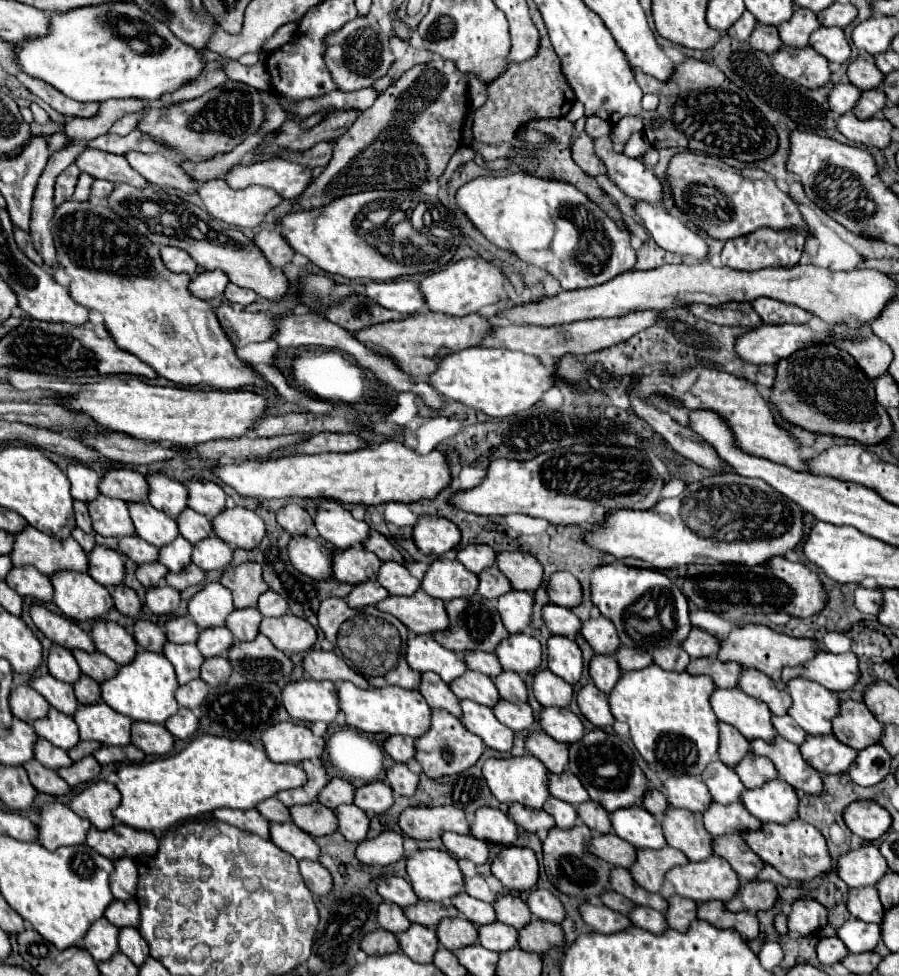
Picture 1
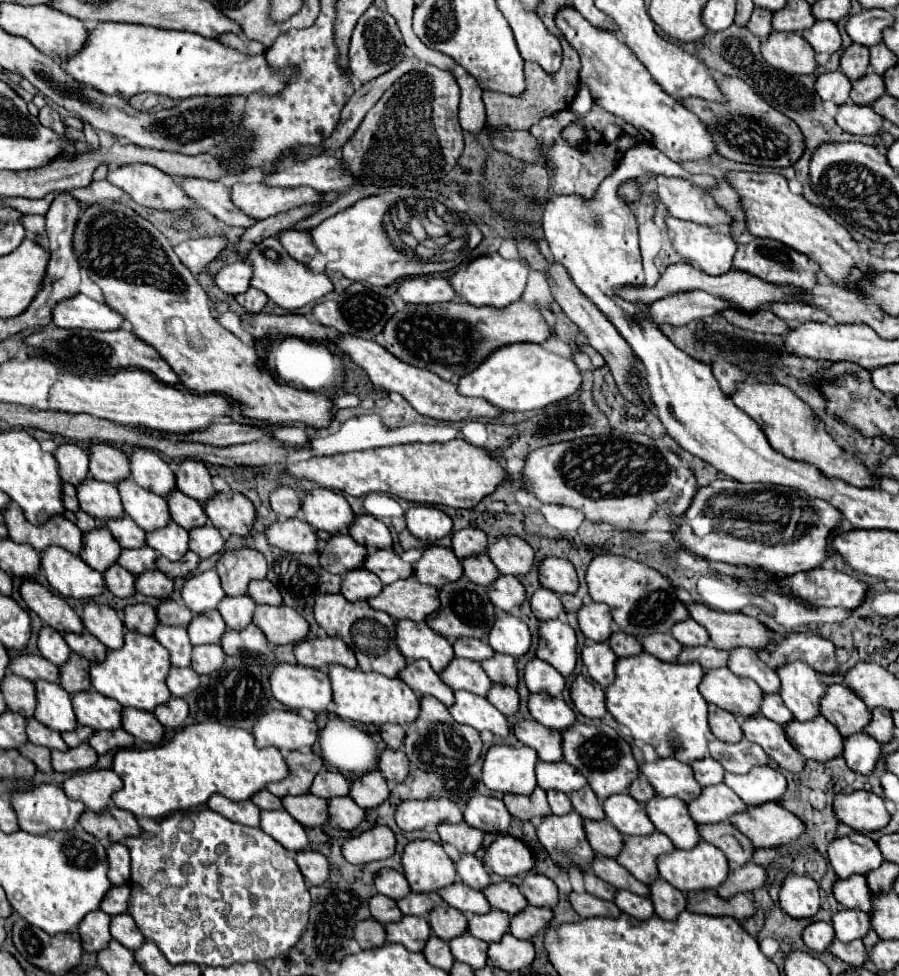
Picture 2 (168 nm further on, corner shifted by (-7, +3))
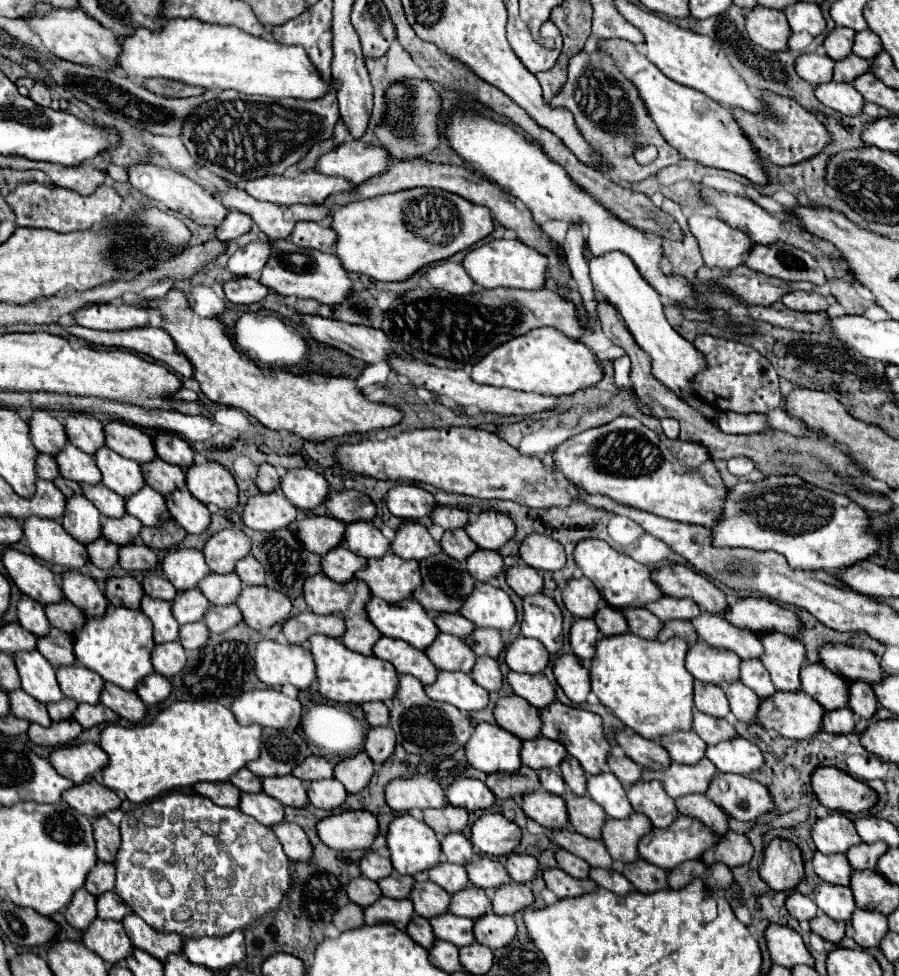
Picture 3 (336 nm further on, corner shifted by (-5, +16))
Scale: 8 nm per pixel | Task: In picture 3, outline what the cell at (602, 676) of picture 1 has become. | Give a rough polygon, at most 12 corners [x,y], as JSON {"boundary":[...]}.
{"boundary":[[591,618],[573,620],[569,644],[585,666],[599,630]]}

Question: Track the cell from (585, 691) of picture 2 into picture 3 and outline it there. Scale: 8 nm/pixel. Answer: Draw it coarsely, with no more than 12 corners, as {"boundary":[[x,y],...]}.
{"boundary":[[573,652],[553,660],[553,674],[571,702],[591,692],[589,670]]}

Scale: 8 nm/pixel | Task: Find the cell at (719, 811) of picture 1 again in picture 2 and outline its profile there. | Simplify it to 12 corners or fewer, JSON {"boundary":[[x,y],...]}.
{"boundary":[[711,785],[689,803],[699,825],[729,821],[747,805],[727,785]]}

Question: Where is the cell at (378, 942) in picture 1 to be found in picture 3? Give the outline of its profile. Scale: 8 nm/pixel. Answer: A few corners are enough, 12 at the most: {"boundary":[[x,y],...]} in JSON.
{"boundary":[[345,904],[331,922],[341,932],[363,926],[363,908]]}

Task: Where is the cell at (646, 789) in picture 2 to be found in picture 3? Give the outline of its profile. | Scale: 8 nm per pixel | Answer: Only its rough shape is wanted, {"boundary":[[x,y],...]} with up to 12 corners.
{"boundary":[[613,754],[607,768],[623,782],[641,780],[641,768],[631,758]]}

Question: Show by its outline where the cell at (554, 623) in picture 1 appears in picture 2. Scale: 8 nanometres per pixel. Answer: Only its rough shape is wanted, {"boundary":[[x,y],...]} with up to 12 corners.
{"boundary":[[537,589],[531,609],[539,621],[563,619],[565,607],[557,593]]}

